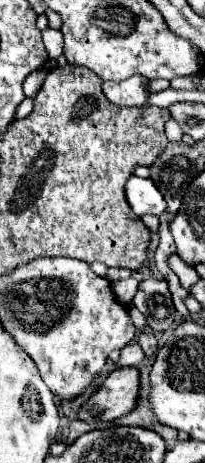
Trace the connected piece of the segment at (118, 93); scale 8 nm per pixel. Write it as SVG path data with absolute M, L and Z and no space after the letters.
M130 76L122 82L102 82L102 92L116 106L142 106L148 100L148 80Z

